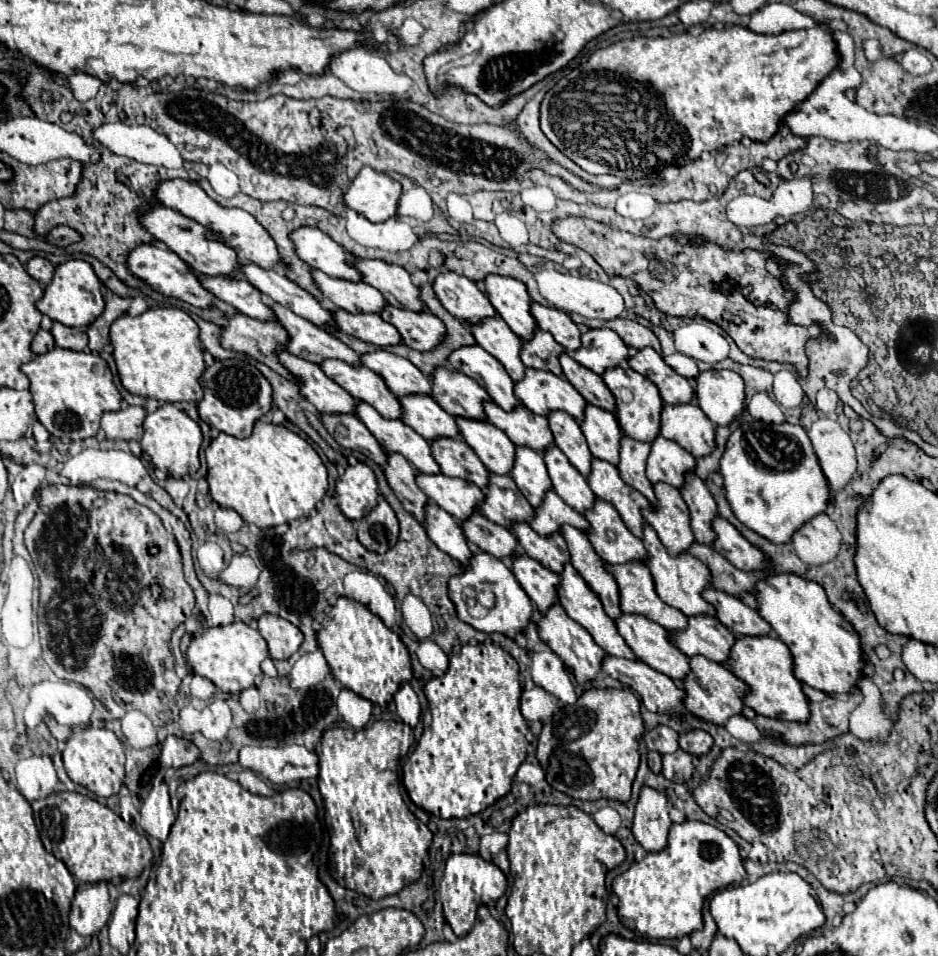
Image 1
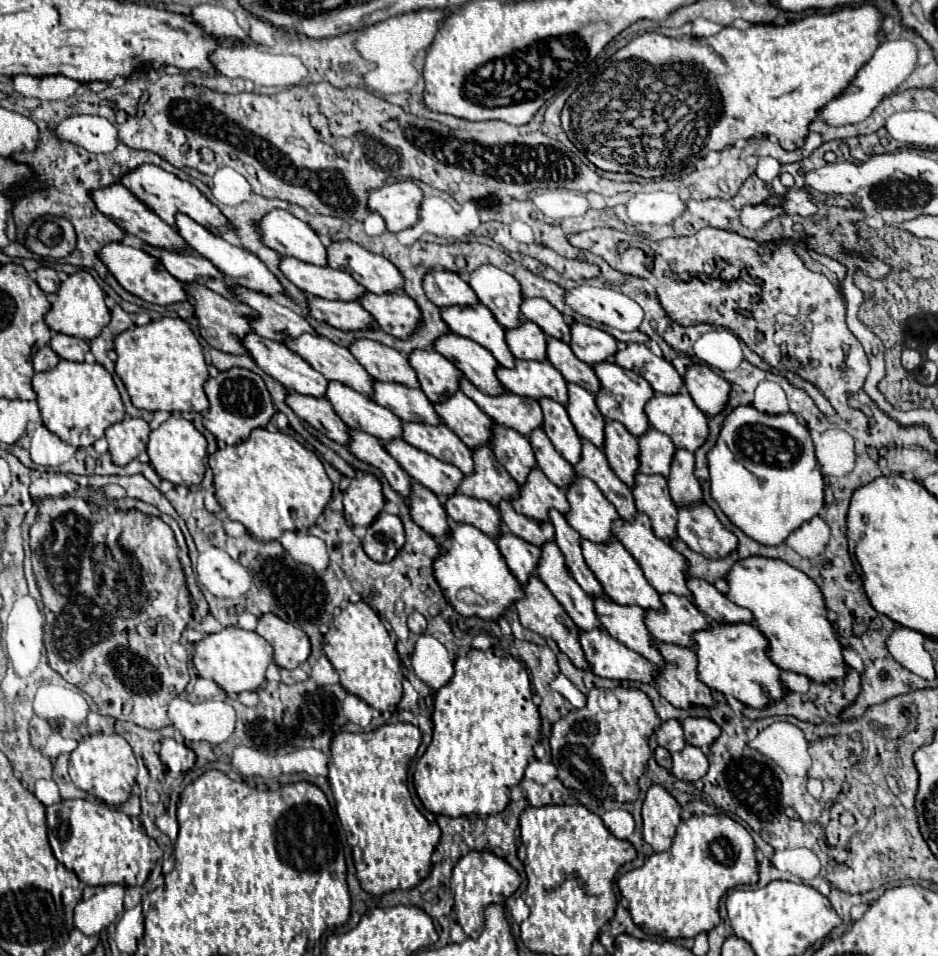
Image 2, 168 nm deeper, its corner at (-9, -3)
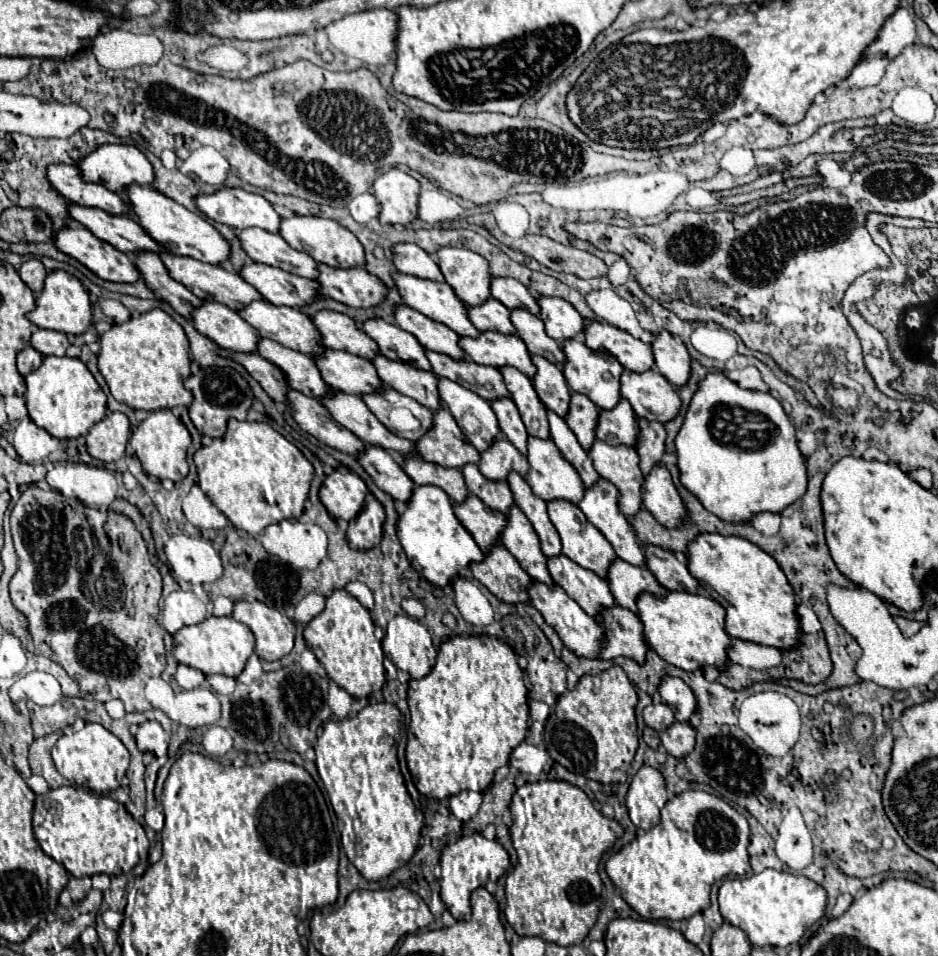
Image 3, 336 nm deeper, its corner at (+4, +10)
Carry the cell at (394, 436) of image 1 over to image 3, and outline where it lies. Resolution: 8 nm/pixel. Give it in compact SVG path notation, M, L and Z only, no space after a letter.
M264 337L258 339L256 353L284 373L290 389L308 393L308 397L314 397L314 399L324 397L324 393L328 393L328 385L320 377L320 371L316 369L316 365L312 365L312 357L286 349L280 343Z

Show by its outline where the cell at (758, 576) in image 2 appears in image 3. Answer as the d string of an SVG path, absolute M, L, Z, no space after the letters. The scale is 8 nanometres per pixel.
M700 533L688 543L688 571L698 579L698 591L716 599L726 609L726 633L736 639L768 645L776 649L792 649L800 639L800 625L794 607L794 593L768 553L752 545L744 537Z

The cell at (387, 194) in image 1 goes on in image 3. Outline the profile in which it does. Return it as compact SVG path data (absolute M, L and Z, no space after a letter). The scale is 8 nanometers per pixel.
M390 169L374 181L374 197L380 201L382 225L410 225L418 215L420 183L400 169Z

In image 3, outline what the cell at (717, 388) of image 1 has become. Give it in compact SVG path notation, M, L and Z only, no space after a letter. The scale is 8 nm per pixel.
M660 331L654 335L652 341L652 355L654 355L654 367L676 387L684 385L688 381L690 373L690 355L686 351L686 345L668 331Z

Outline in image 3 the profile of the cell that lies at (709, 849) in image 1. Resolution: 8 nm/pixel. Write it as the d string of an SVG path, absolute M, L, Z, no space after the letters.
M684 791L670 799L662 811L662 819L656 827L640 833L632 843L624 845L606 861L606 873L612 883L620 889L622 899L644 919L664 921L664 919L688 919L710 907L712 883L726 875L746 875L750 873L748 863L748 843L750 827L744 815L730 807L722 797L706 791Z

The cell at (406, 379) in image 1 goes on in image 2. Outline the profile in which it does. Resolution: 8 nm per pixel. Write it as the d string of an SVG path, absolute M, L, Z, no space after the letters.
M357 340L349 346L351 354L365 366L365 370L379 382L397 382L407 388L419 388L417 372L409 364L409 360L379 342L373 340Z

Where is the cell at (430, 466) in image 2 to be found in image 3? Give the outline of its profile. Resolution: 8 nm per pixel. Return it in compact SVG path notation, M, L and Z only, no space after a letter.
M330 389L330 395L318 399L328 413L348 431L352 431L356 437L360 437L364 443L380 445L384 449L394 449L398 453L416 453L412 441L402 439L394 435L392 431L384 429L376 417L372 417L372 411L360 401L358 395L348 395L338 389Z

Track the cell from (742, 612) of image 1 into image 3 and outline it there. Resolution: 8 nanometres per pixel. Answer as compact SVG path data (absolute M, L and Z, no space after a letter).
M644 545L646 567L652 571L656 581L666 589L688 589L688 593L696 593L696 579L688 573L684 563L678 563L672 551L666 551L656 545Z

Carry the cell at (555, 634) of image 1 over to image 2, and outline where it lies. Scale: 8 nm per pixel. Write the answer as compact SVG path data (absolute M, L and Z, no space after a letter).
M533 576L533 578L527 582L527 586L523 586L523 592L525 592L525 598L519 600L519 602L515 602L515 608L517 608L517 612L519 612L521 624L523 624L525 628L531 628L533 632L537 632L537 634L543 636L543 638L549 638L549 640L557 642L557 646L561 648L561 652L567 654L569 660L571 660L577 668L581 668L581 670L591 670L591 664L587 662L585 652L583 652L583 648L581 648L581 644L579 644L581 628L569 618L569 614L567 614L565 608L557 602L557 598L549 592L549 588L547 588L539 578Z

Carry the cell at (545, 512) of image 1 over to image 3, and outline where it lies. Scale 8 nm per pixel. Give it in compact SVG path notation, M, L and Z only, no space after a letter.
M496 437L494 443L480 453L478 469L484 477L498 481L508 475L508 469L516 469L520 475L528 473L528 461L508 439Z

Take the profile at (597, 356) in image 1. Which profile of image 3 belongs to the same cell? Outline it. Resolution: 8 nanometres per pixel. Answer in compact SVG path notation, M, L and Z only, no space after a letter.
M542 295L536 303L540 305L540 319L544 321L546 333L558 343L562 343L564 339L572 339L576 333L582 333L584 319L568 301Z

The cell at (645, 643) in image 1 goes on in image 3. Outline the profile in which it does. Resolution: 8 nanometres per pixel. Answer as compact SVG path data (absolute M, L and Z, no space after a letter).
M566 555L548 557L548 573L590 617L596 617L604 605L614 605L608 583Z

